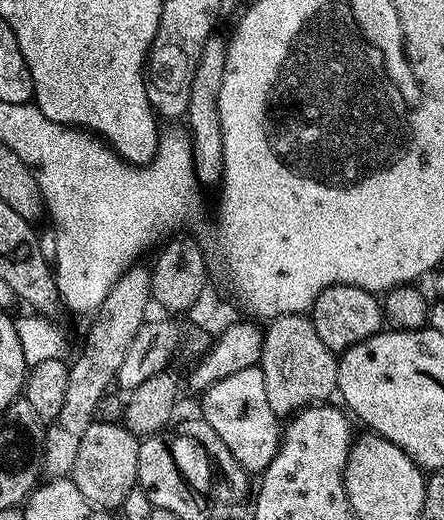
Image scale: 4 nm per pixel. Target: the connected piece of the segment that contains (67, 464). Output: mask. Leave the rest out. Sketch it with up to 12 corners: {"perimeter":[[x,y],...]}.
{"perimeter":[[129,267],[69,364],[44,471],[69,476],[124,353],[148,322],[150,267]]}

